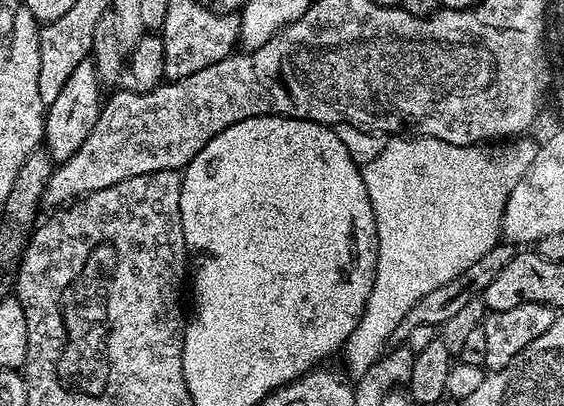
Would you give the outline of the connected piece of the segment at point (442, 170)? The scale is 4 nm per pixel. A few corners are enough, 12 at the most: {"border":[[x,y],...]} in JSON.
{"border":[[428,136],[361,171],[377,267],[361,378],[415,300],[498,245],[538,143]]}

